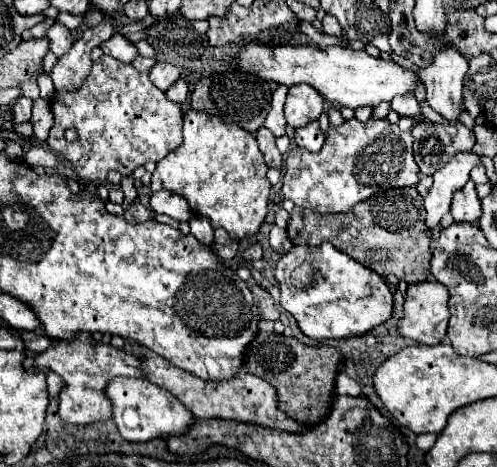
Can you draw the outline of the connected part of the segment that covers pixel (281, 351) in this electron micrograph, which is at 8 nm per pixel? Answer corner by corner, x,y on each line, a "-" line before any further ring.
259,333
247,351
245,367
277,389
279,405
289,417
299,423
317,425
317,421
321,421
331,411
337,373
341,371
343,361
343,353
335,347
309,347
293,337
285,337
279,333

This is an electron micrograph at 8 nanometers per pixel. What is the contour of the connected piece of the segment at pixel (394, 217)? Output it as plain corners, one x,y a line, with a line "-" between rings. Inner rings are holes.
401,187
401,189
387,189
385,193
377,193
369,197
369,201
361,201
361,205
355,205
349,213
341,213
341,217
333,215
321,215
313,213
309,209
295,207
291,211
291,221
287,225
287,235
293,245
311,245
317,241
329,241
335,249
347,253
361,265
369,267
371,271
379,275
395,275
397,279
405,283
417,283
425,281
429,271
429,261
433,255
433,243
431,243
431,231
425,225
425,207
423,197
417,193
415,187

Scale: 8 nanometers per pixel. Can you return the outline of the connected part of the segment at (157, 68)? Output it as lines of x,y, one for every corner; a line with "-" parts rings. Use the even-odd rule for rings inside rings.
155,63
153,69
149,71
149,77
155,83
155,87
167,91
179,79
179,69
171,63

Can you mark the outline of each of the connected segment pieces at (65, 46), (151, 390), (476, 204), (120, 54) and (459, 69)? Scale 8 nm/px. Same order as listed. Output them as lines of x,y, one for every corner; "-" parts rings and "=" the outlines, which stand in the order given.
55,23
49,31
47,31
47,39
51,41
51,51
57,55
57,57
63,57
71,45
73,45
73,35
71,31
61,25
61,23
=
117,377
107,389
107,397
113,405
113,419
119,427
119,433
127,441
151,441
155,437
183,435
193,425
193,413
175,399
167,389
151,383
149,379
131,379
=
469,181
463,189
459,189
453,197
451,205
451,215
455,221
467,221
467,223
477,223
481,217
481,199
477,195
475,183
=
115,33
109,41
101,43
101,51
105,55
111,55
119,61
125,61
125,63
131,63
139,53
137,53
137,47
133,43
129,43
121,33
=
453,45
435,51
433,63
419,69
419,79
427,91
427,103
443,115
443,119
457,121
463,105
463,77
467,73
467,59

